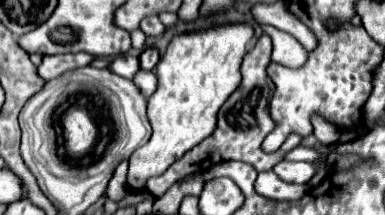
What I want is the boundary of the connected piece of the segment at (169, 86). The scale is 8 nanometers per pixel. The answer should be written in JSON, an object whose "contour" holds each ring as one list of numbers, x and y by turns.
{"contour":[[230,24,194,34,182,34,168,44,166,54,156,66,158,88,146,100,152,136,130,156,126,184,130,192,144,192,148,178,166,172,170,164,214,132,220,104,224,104,226,96,230,96,240,84,240,62,252,36,252,26]]}

